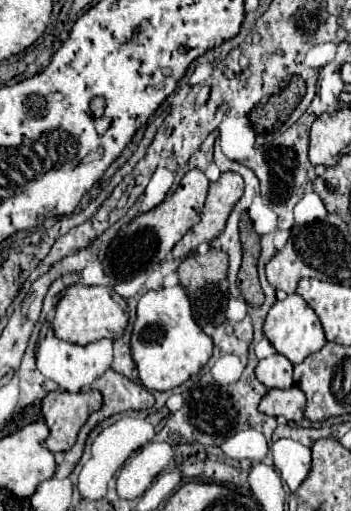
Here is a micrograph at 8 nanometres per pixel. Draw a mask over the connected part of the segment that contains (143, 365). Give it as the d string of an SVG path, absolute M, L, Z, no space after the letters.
M173 286L173 288L161 288L161 290L149 290L147 294L141 296L137 304L137 320L133 326L133 336L131 336L131 350L133 350L133 360L139 370L139 380L147 390L171 390L187 382L193 374L197 374L207 360L213 354L213 340L201 330L201 326L193 320L191 312L191 302L183 286Z

